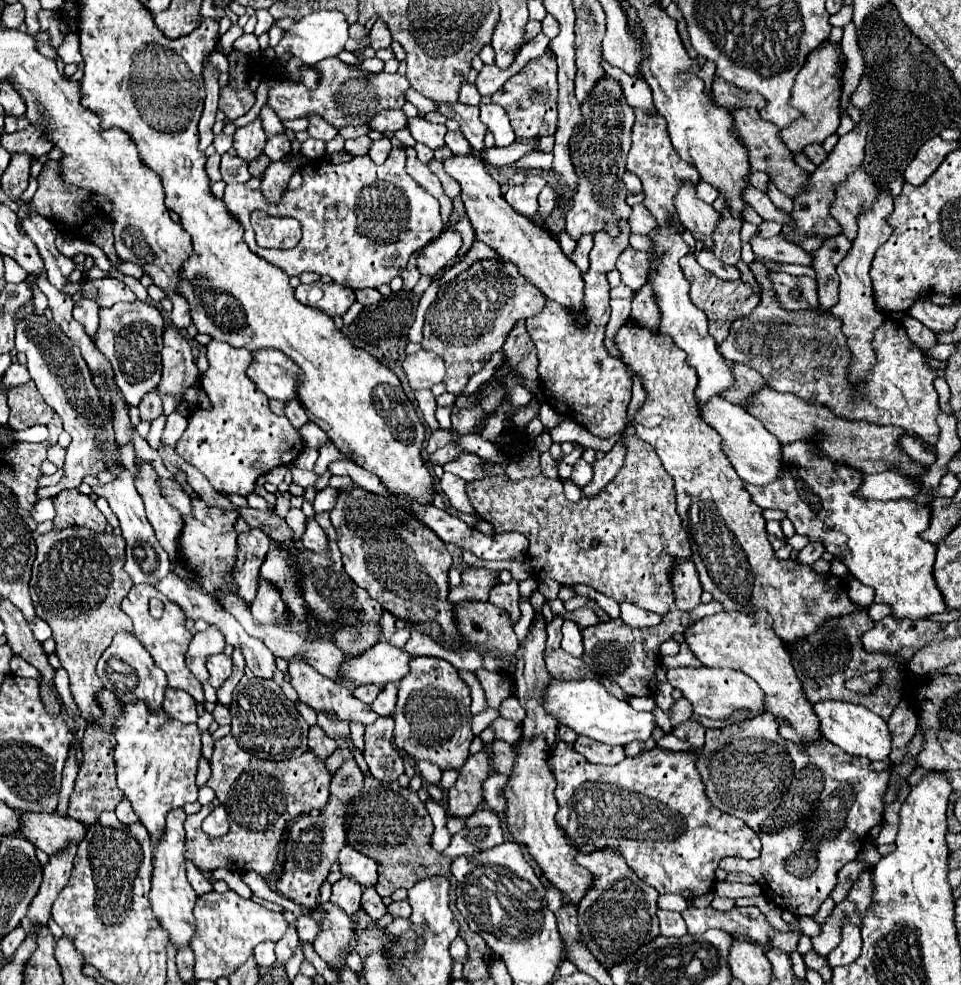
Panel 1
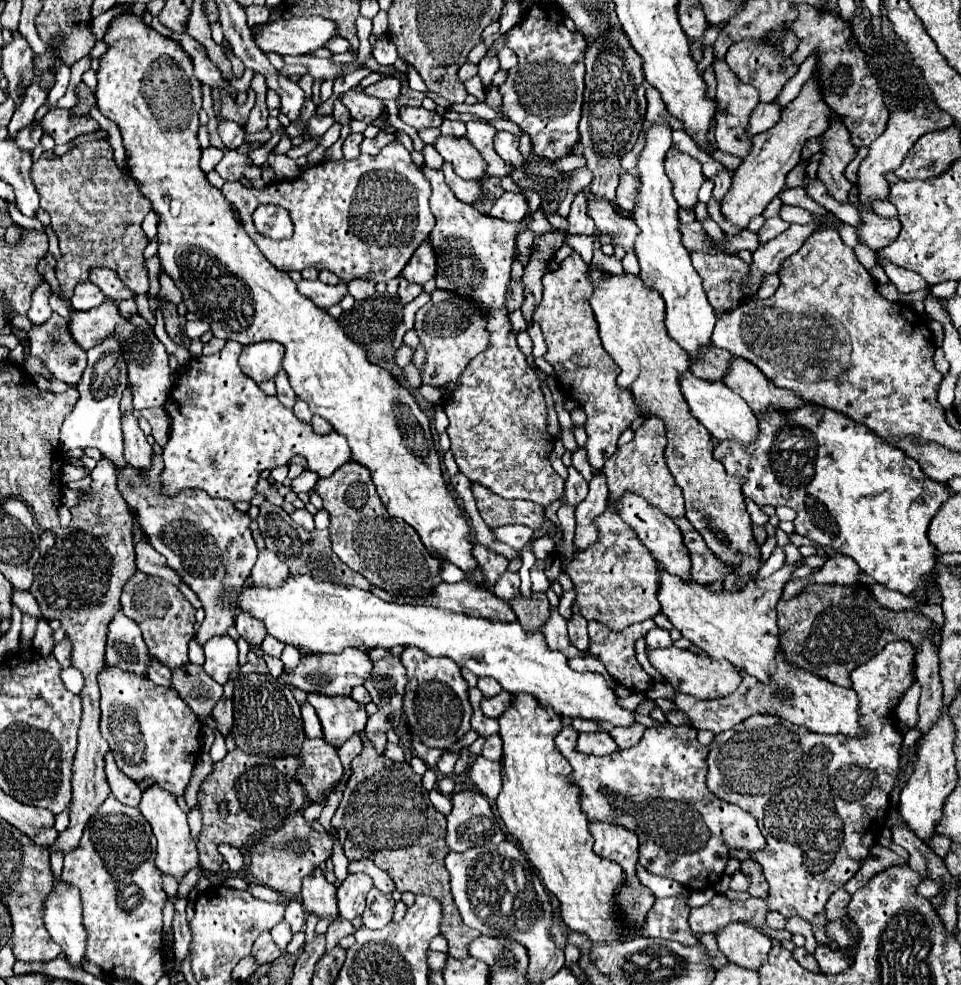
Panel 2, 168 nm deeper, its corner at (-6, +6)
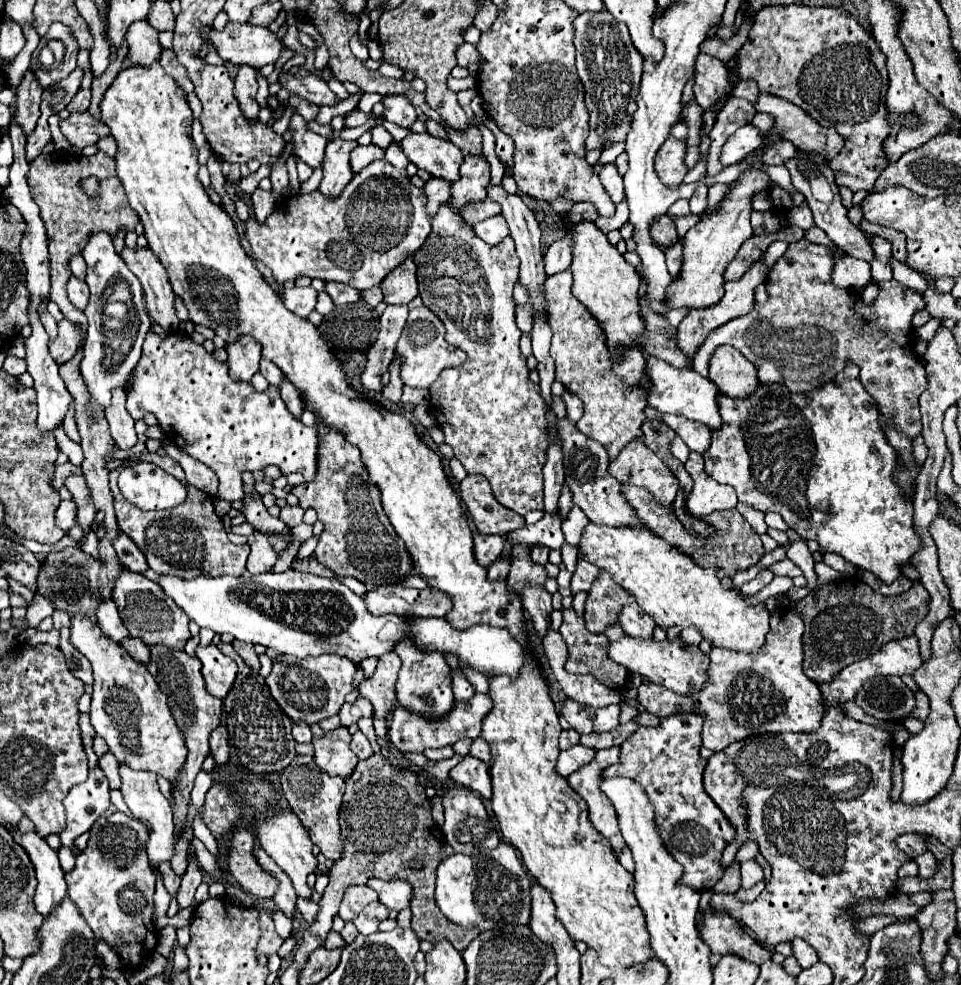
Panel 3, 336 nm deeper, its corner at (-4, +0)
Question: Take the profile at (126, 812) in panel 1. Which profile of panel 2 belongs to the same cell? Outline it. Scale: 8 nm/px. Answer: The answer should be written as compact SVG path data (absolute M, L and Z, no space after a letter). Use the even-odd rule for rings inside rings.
M112 752L106 754L106 774L108 774L108 784L112 788L114 798L118 798L122 804L128 804L128 806L140 804L142 788L138 786L138 782L132 782L124 772L120 772Z

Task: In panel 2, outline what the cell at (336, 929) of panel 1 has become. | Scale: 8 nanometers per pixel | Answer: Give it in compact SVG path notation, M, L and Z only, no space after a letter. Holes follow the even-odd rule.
M316 870L310 878L302 882L302 904L304 908L318 916L320 920L336 922L340 920L338 914L338 900L336 900L336 886L328 884L322 870Z

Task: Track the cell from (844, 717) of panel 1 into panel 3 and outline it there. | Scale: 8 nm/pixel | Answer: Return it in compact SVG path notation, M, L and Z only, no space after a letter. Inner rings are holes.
M776 608L770 616L770 632L758 652L744 654L718 646L710 650L710 668L706 686L696 694L674 694L656 684L642 684L638 688L638 702L646 712L666 718L680 712L702 712L706 716L702 730L702 744L712 752L722 752L730 744L764 732L812 732L820 726L824 708L816 682L802 672L802 618L788 610Z

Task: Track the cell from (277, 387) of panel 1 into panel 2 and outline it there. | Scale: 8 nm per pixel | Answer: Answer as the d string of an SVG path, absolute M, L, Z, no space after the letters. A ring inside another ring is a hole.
M258 342L254 346L244 346L240 354L240 368L256 382L274 380L282 370L284 352L286 350L280 342Z

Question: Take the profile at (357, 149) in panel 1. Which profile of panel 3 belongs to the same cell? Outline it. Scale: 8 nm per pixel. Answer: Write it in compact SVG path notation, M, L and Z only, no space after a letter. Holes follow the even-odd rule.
M332 138L326 148L324 158L324 176L318 190L326 198L338 198L346 184L352 180L352 172L348 166L350 152L356 148L356 142L348 142L342 138Z

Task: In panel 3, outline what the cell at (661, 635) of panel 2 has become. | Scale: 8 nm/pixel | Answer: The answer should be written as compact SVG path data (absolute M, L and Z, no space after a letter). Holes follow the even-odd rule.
M628 604L618 612L618 624L626 634L642 638L650 638L656 626L656 622L652 622L652 616L644 614L644 610L640 610L636 604Z

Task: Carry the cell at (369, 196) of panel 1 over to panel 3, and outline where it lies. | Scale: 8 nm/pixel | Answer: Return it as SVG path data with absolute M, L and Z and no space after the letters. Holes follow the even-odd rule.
M376 160L368 164L360 174L350 180L350 184L344 188L344 194L340 194L340 198L336 200L324 198L320 192L296 194L280 208L276 208L264 224L258 224L254 216L246 220L246 236L256 258L260 258L260 262L264 262L282 284L286 280L310 276L324 282L342 282L356 290L378 286L384 274L400 266L400 262L404 262L424 244L428 234L430 222L426 216L424 190L416 188L410 182L406 170L398 170L386 160Z

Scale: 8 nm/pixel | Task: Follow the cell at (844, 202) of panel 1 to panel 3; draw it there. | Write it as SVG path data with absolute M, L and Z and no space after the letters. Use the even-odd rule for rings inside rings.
M760 92L754 102L754 108L756 112L772 114L774 116L772 132L790 140L800 150L806 150L806 152L816 150L830 160L838 154L840 146L844 146L836 130L822 128L812 118L808 118L808 114L804 114L798 106L784 102L782 98Z

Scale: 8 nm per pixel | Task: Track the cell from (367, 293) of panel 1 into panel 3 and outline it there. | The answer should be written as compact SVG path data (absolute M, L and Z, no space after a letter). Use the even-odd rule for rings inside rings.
M326 282L326 294L332 298L332 302L336 306L344 306L344 304L354 304L360 300L360 292L348 284L340 284L340 282Z

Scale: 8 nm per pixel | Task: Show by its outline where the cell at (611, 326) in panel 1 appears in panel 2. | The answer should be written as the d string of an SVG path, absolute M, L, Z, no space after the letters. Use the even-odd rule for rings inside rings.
M627 252L622 260L622 265L625 271L630 274L639 275L640 266L637 260L637 256L634 252Z

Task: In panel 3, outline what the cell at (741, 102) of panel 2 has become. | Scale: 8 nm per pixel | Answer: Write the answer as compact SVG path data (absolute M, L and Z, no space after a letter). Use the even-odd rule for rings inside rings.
M700 52L694 68L696 102L704 110L710 110L720 98L728 94L728 90L732 90L732 86L728 86L728 70L724 70L724 62Z

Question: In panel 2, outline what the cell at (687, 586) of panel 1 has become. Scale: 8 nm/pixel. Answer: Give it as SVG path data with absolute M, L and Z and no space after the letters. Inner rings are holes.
M626 494L620 502L616 502L616 508L618 508L620 516L634 528L634 532L638 534L638 538L644 542L644 546L654 554L654 558L658 560L658 564L662 564L662 568L668 574L682 576L682 580L692 580L690 554L686 552L686 546L682 542L682 534L680 534L678 526L674 524L674 520L670 520L658 508L654 508L652 504L648 504L642 496L634 496L634 494Z

